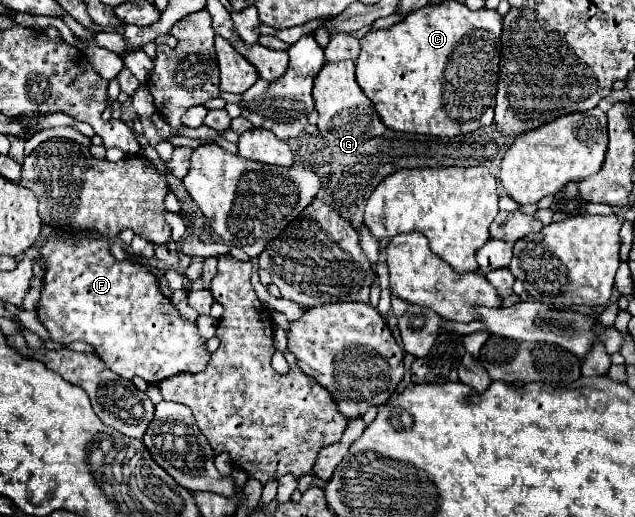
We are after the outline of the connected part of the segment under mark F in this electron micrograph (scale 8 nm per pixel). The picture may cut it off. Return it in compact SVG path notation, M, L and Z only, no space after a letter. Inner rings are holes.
M63 232L56 237L48 237L42 245L40 245L40 257L44 261L44 287L42 287L42 293L40 293L40 301L38 301L38 307L36 307L36 313L38 313L38 319L40 323L46 327L46 331L50 333L50 341L54 343L60 343L60 345L70 345L72 341L86 341L88 345L94 347L94 353L106 363L106 367L110 367L116 375L124 377L124 379L132 379L132 377L142 377L146 383L160 383L162 379L168 379L172 375L178 375L178 373L200 373L204 371L206 363L210 361L210 351L206 349L206 341L200 337L198 333L198 327L196 323L192 321L186 321L180 317L178 309L170 303L168 297L164 297L160 293L160 285L158 285L158 277L144 265L140 263L134 263L130 259L124 259L124 261L118 261L112 253L110 253L110 247L108 247L108 241L100 239L100 237L94 237L94 235L82 235L80 239L75 239L74 234L69 232Z

